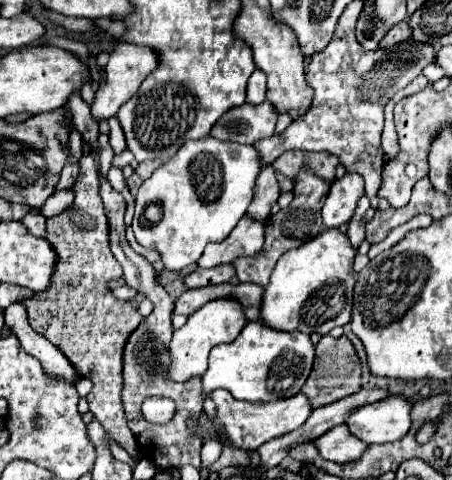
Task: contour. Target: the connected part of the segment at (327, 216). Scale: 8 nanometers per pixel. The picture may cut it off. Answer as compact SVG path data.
M344 174L330 184L328 198L322 208L322 220L326 228L338 228L354 214L358 200L364 196L364 182L358 174Z

